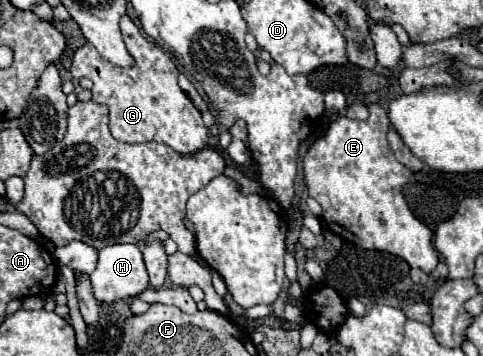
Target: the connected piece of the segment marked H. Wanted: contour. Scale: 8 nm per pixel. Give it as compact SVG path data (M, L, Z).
M113 244L99 250L99 262L97 268L89 274L93 294L99 302L115 302L115 300L127 300L131 296L137 296L149 286L149 276L143 264L141 250L135 244Z

